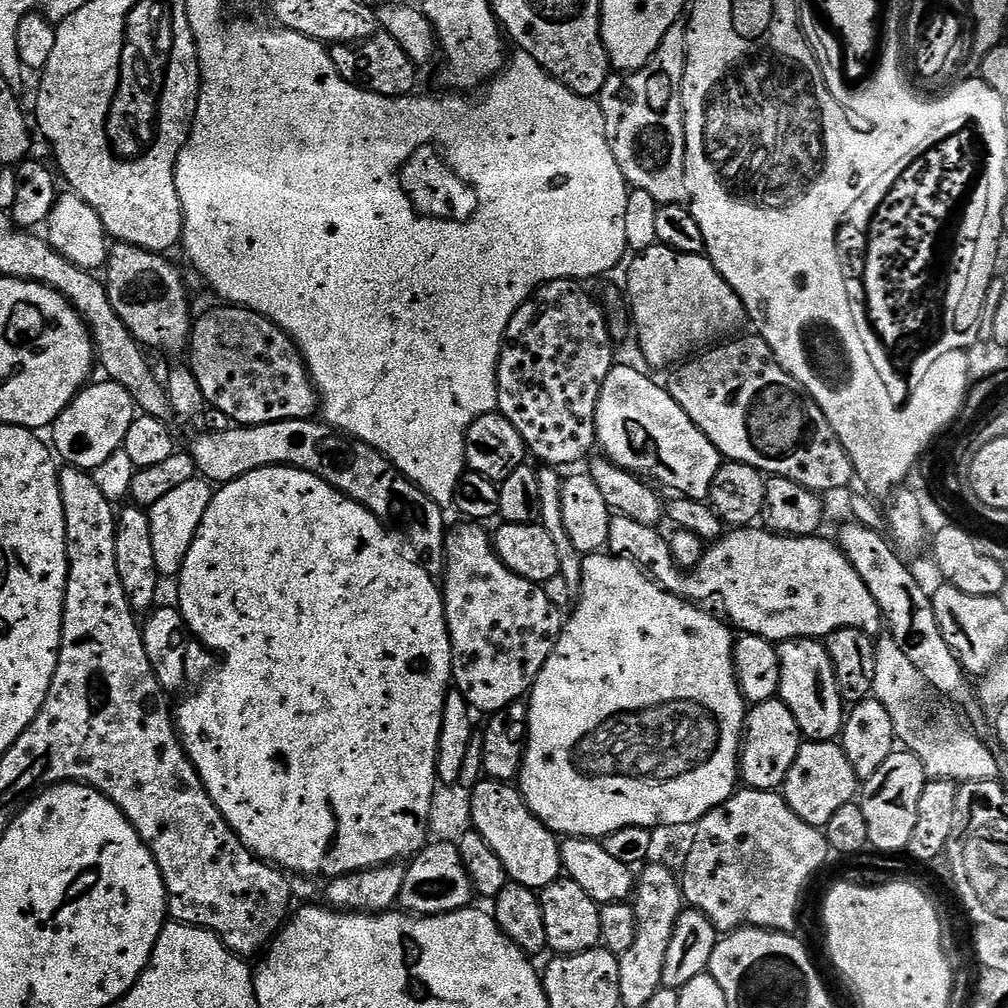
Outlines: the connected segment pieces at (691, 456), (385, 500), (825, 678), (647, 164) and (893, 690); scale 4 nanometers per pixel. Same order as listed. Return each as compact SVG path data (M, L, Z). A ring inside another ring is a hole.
M617 363L610 370L606 382L600 384L600 397L596 407L596 439L599 447L604 447L603 455L607 459L613 460L627 472L651 478L657 485L665 484L666 487L673 488L673 493L689 496L691 500L707 501L711 497L712 483L722 463L720 452L710 438L687 416L686 410L670 395L667 387L663 383L655 384L647 376L649 373L644 372L639 372L628 364Z
M316 418L233 426L224 432L201 431L199 435L190 445L190 451L197 473L213 485L228 484L242 474L259 468L300 468L303 472L322 478L344 496L358 501L379 520L404 528L412 543L411 551L418 557L419 564L433 578L443 577L445 509L402 475L381 452L374 450L374 446L361 440L356 441L352 436L344 435L341 429L333 428L331 424Z
M803 636L779 641L780 691L778 699L794 714L801 737L805 741L835 741L843 733L846 705L838 690L838 678L834 674L834 662L830 662L827 643Z
M679 19L670 26L666 38L662 38L658 50L644 66L636 72L609 75L598 97L606 122L606 138L622 174L632 188L646 190L659 205L689 203L684 177L684 100L680 97L687 57L688 25Z
M891 634L881 635L876 640L876 673L872 696L886 706L886 714L890 714L890 722L894 722L897 741L920 759L925 777L928 780L952 780L957 786L996 780L1000 764L995 754L974 733L924 720L924 712L920 707L924 704L924 692L928 691L928 682L922 678L922 674L918 674L918 666L914 666L914 662L902 654L898 642Z

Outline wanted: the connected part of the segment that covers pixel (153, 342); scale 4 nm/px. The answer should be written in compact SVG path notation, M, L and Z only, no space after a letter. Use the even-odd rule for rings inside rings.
M116 242L111 245L102 276L105 276L108 297L118 318L122 318L141 346L148 350L161 348L164 352L180 352L189 347L194 315L188 305L184 276L168 258L133 244Z

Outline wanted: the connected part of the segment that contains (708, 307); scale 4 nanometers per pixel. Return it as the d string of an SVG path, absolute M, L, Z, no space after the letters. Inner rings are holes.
M657 242L652 248L639 253L635 259L632 265L631 263L627 265L629 268L626 300L630 305L634 336L640 339L640 352L644 355L645 362L649 364L647 365L649 369L671 369L685 358L691 357L697 349L707 349L731 337L735 333L732 331L740 323L745 323L746 313L740 295L726 282L726 278L722 278L722 274L718 274L716 267L708 261L707 255L695 256L685 252L675 252L674 249Z

